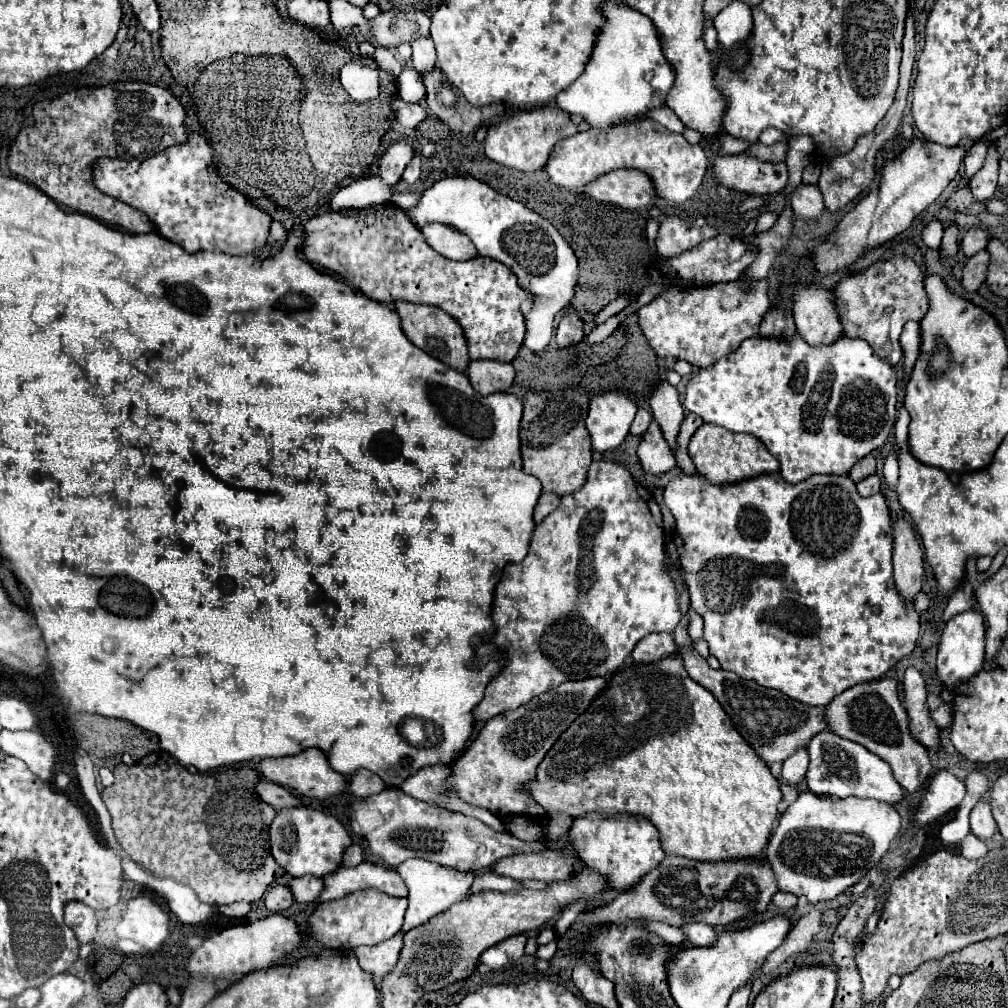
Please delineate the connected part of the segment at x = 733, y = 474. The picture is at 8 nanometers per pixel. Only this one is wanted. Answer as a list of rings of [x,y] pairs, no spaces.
[[[702,424],[688,444],[688,454],[698,470],[708,482],[722,486],[722,484],[736,484],[744,482],[762,474],[776,474],[780,470],[778,460],[766,450],[766,446],[750,436],[750,434],[734,434],[726,428],[714,424]]]

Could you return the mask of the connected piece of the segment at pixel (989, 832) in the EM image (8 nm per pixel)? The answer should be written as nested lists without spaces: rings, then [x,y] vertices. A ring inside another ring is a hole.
[[[978,802],[978,806],[974,806],[974,810],[970,812],[970,824],[972,824],[972,834],[978,836],[980,840],[990,840],[998,832],[988,802]]]

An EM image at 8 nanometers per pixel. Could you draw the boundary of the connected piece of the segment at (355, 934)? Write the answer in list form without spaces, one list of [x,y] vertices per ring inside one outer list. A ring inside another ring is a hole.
[[[362,890],[348,894],[340,900],[330,900],[318,904],[316,912],[310,916],[310,934],[324,946],[342,950],[356,948],[362,944],[378,944],[400,932],[406,912],[406,898],[388,896],[378,890]]]

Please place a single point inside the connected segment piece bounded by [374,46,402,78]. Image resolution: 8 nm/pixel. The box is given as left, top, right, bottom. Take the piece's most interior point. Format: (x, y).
(386, 60)

